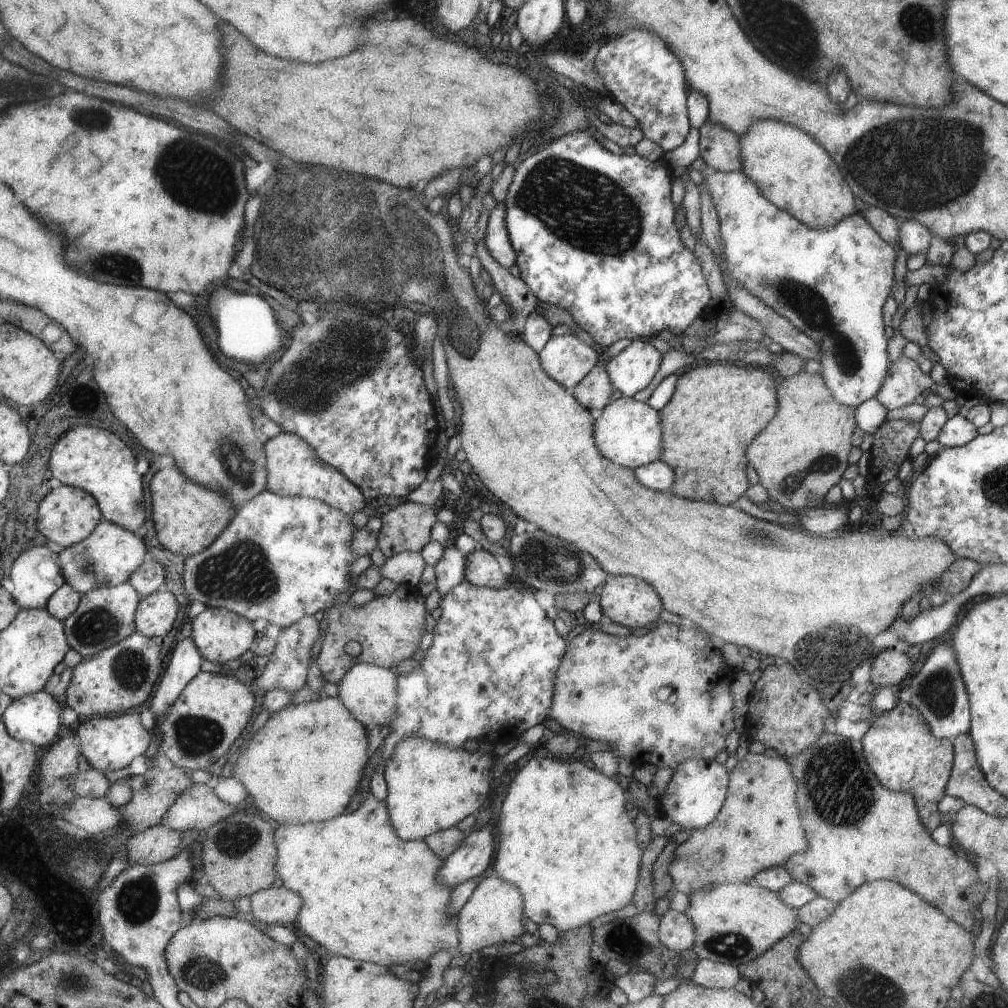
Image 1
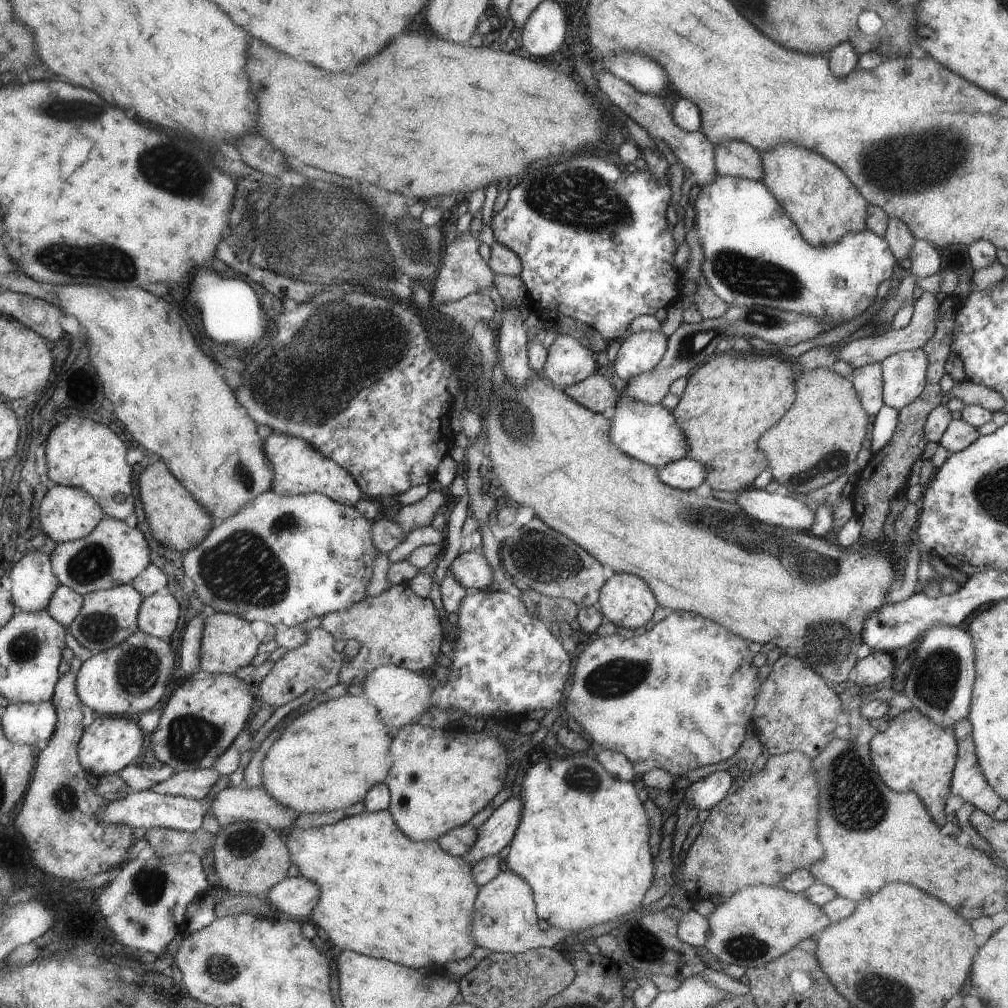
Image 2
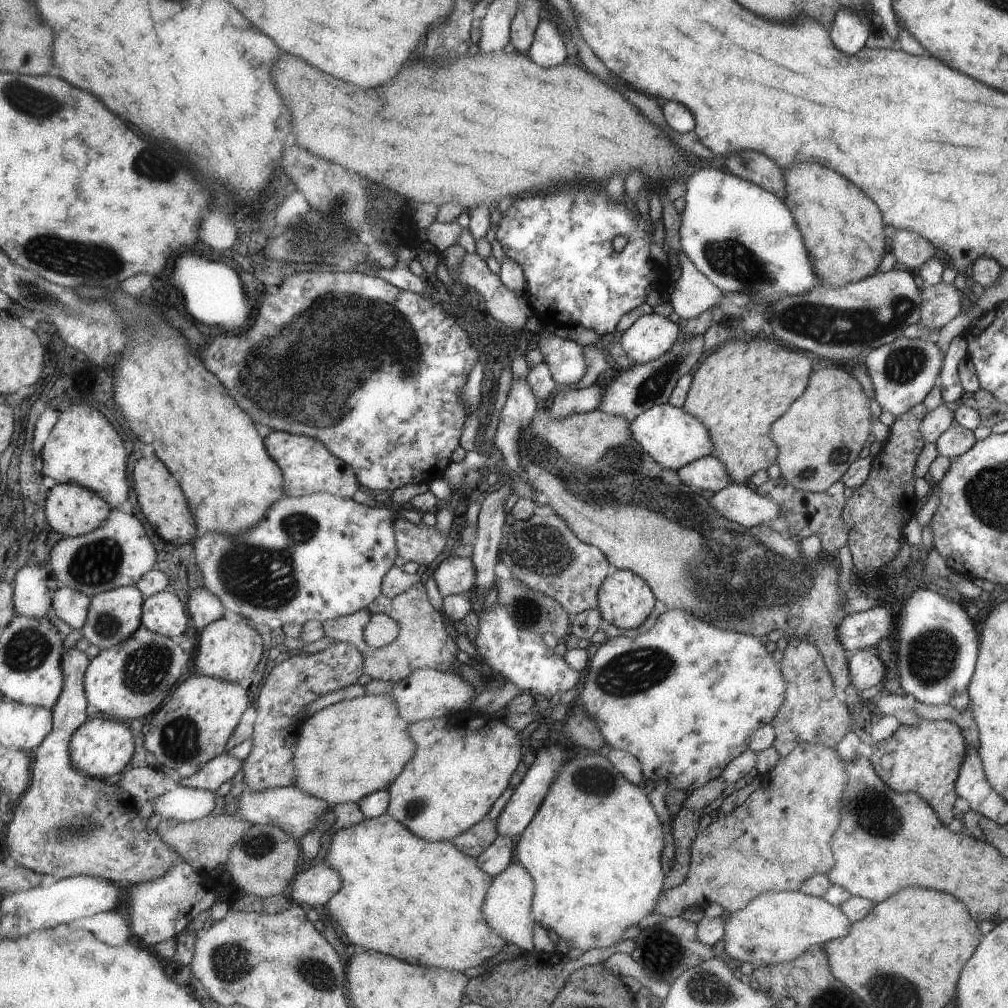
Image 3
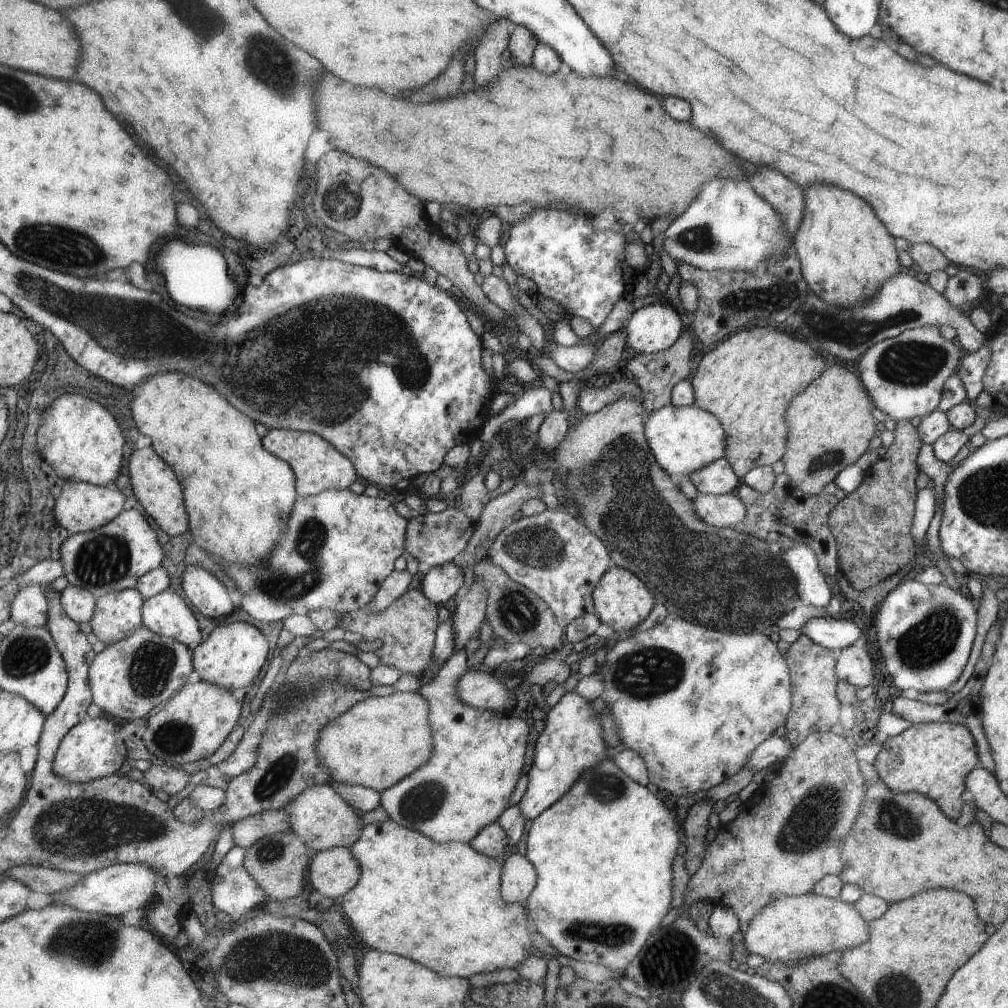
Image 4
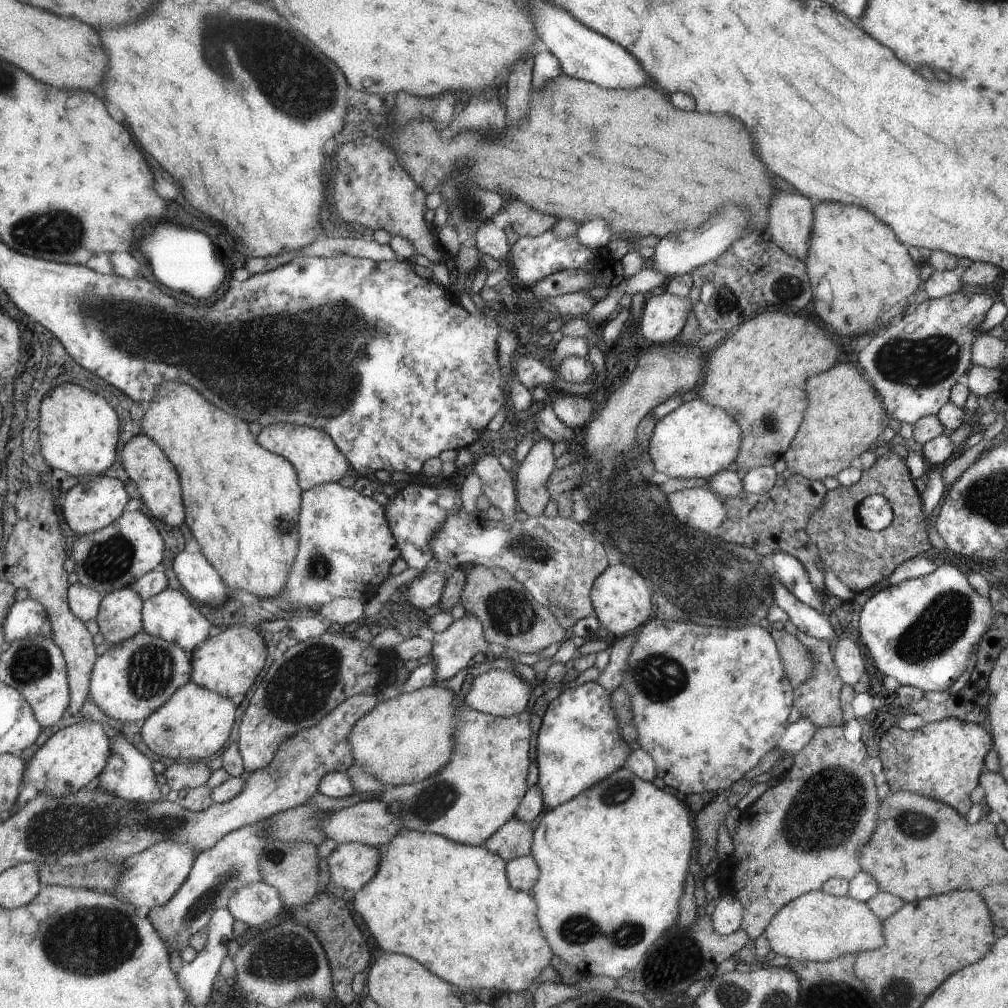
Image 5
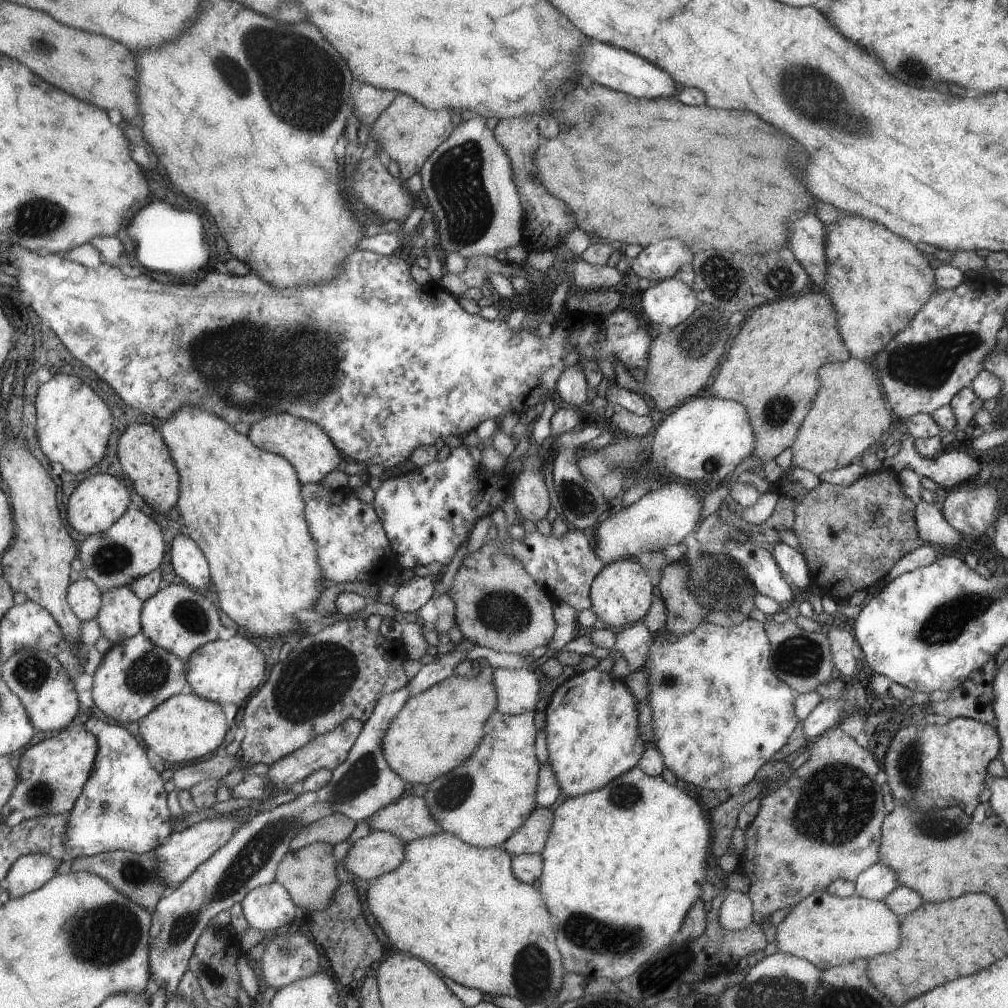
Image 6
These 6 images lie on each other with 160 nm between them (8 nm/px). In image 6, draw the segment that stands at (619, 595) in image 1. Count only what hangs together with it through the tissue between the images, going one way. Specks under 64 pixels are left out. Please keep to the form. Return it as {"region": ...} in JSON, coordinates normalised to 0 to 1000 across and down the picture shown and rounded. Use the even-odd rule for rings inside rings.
{"region":[[[615,555],[599,562],[599,564],[587,576],[586,585],[583,587],[586,593],[587,602],[585,605],[594,613],[596,617],[606,623],[620,622],[626,617],[633,617],[634,613],[638,613],[638,609],[643,609],[646,600],[646,573],[642,573],[638,565],[638,562],[634,562],[635,555]]]}

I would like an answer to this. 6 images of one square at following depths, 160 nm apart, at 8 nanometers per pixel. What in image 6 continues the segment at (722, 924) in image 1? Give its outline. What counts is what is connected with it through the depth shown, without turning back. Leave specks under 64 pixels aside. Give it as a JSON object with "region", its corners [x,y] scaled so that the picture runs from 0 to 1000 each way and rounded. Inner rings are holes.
{"region":[[[807,884],[786,900],[783,907],[770,919],[767,935],[771,943],[798,950],[815,962],[839,957],[848,951],[864,951],[876,944],[889,943],[893,938],[890,909],[880,901],[877,893],[857,892],[847,887],[832,891],[818,884]]]}

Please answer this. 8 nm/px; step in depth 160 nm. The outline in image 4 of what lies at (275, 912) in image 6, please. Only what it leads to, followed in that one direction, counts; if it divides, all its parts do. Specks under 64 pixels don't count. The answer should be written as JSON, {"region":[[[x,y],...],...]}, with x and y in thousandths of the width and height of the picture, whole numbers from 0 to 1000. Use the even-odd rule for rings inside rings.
{"region":[[[231,840],[212,875],[211,869],[201,869],[206,877],[209,877],[212,903],[221,904],[231,915],[247,906],[253,906],[263,893],[263,885],[251,875],[251,871],[239,859],[241,847],[242,841]]]}

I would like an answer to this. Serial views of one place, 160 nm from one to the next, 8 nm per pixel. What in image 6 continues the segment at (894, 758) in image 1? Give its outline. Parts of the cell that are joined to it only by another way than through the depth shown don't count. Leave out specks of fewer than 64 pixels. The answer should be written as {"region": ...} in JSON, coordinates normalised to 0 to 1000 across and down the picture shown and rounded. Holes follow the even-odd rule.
{"region":[[[959,711],[941,713],[936,719],[898,720],[887,726],[883,732],[882,742],[876,752],[876,764],[880,768],[880,778],[888,796],[906,798],[912,802],[953,801],[957,806],[965,806],[969,800],[969,790],[975,784],[975,772],[979,758],[992,746],[992,732],[981,718]]]}

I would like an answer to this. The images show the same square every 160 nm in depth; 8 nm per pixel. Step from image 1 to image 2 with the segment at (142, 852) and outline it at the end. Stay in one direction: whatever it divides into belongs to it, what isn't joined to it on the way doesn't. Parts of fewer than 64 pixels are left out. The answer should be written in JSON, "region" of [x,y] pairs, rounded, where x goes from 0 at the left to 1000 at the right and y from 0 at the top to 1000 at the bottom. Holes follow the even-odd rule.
{"region":[[[152,820],[143,829],[156,850],[170,850],[186,845],[195,845],[203,849],[210,844],[212,829],[205,823],[197,825],[182,825],[165,820]]]}

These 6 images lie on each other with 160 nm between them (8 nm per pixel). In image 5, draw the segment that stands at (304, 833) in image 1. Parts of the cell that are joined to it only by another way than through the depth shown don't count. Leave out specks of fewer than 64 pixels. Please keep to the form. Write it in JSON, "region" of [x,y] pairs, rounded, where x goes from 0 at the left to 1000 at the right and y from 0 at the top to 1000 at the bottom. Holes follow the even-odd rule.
{"region":[[[399,822],[382,837],[372,839],[376,847],[373,868],[356,881],[349,891],[350,903],[355,907],[360,915],[364,917],[368,929],[376,940],[383,944],[398,944],[404,948],[410,948],[410,952],[418,952],[418,957],[425,961],[425,964],[432,968],[438,968],[438,972],[445,972],[449,979],[456,982],[470,983],[477,980],[492,980],[497,983],[514,984],[525,980],[529,972],[535,968],[535,964],[545,957],[545,950],[549,948],[545,942],[545,937],[537,925],[532,910],[532,895],[523,887],[523,884],[509,883],[505,881],[503,870],[501,869],[500,853],[493,847],[481,843],[477,838],[459,838],[447,833],[434,829],[434,827],[424,827],[405,822]]]}

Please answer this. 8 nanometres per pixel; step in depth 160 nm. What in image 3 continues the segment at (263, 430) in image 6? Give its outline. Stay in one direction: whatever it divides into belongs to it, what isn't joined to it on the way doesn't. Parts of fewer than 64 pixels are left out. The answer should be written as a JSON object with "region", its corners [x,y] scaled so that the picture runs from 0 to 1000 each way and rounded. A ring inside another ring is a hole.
{"region":[[[270,428],[262,438],[267,453],[278,462],[281,469],[281,490],[297,493],[313,488],[322,488],[334,493],[349,493],[355,487],[356,478],[348,462],[329,452],[317,438],[302,432]]]}

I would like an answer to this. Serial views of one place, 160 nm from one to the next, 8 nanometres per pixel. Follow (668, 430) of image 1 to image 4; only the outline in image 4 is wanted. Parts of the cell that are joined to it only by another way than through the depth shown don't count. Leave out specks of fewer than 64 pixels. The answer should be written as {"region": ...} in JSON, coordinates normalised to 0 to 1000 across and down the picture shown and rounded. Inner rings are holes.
{"region":[[[765,322],[733,327],[695,353],[685,380],[688,403],[707,411],[714,417],[719,432],[718,454],[733,476],[747,464],[765,462],[778,452],[782,432],[778,410],[791,391],[795,391],[814,369],[817,369],[816,365],[818,359],[811,347],[807,347],[795,337],[781,333],[776,324],[767,325]]]}

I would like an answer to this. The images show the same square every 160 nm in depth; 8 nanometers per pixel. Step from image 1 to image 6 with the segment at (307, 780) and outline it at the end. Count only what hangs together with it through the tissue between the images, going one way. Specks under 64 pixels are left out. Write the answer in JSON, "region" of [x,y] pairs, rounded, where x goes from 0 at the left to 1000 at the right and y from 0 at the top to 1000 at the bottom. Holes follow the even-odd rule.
{"region":[[[484,660],[477,662],[473,669],[454,671],[451,668],[416,688],[407,689],[386,716],[386,722],[378,732],[378,746],[383,757],[406,781],[424,779],[469,749],[480,730],[481,714],[491,705],[488,665]]]}

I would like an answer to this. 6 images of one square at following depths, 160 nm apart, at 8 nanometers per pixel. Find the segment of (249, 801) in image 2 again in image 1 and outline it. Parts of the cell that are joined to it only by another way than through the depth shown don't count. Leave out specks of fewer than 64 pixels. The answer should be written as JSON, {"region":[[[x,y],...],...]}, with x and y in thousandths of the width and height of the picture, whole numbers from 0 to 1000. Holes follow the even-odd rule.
{"region":[[[195,777],[181,787],[176,796],[168,802],[162,816],[179,824],[191,821],[205,823],[231,805],[231,799],[219,795],[211,787],[210,777]]]}

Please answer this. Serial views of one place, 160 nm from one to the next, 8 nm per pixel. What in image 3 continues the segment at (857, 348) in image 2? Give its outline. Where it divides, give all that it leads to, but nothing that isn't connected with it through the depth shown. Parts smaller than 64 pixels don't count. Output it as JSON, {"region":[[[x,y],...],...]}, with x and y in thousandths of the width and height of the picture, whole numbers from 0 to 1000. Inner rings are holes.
{"region":[[[945,280],[920,283],[913,290],[913,313],[910,320],[922,327],[936,324],[953,310],[953,294],[955,293],[957,292],[949,288]]]}

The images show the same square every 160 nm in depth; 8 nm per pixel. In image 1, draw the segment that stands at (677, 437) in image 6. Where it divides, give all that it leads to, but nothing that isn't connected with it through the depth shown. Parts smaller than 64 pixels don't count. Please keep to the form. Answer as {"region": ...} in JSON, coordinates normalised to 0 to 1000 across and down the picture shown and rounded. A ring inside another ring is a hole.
{"region":[[[614,393],[590,412],[589,439],[602,456],[630,466],[636,461],[652,457],[657,451],[656,410],[642,400],[627,394]]]}

